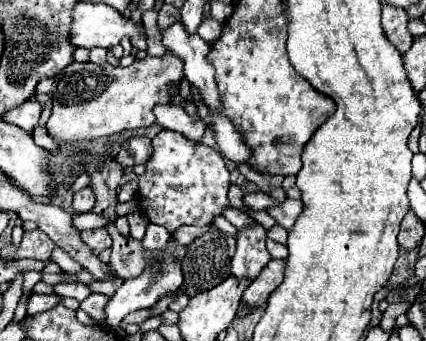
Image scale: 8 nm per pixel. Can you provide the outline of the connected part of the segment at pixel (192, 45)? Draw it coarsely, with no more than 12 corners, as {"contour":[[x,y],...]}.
{"contour":[[180,21],[160,29],[162,45],[184,61],[184,77],[214,109],[220,101],[208,43]]}

